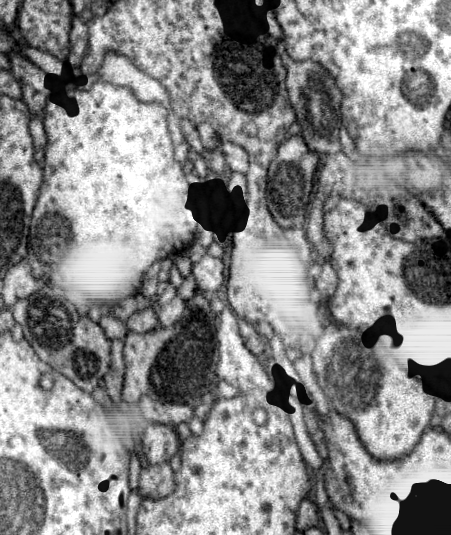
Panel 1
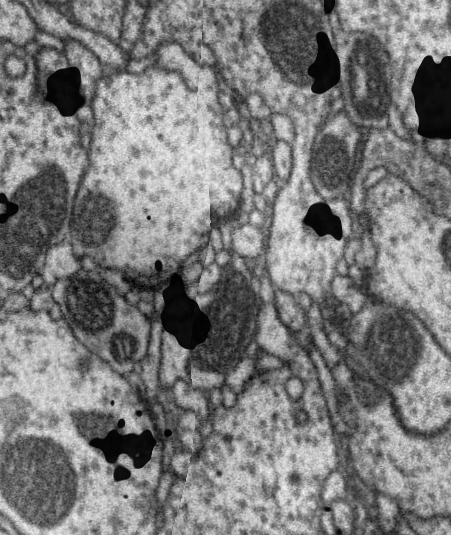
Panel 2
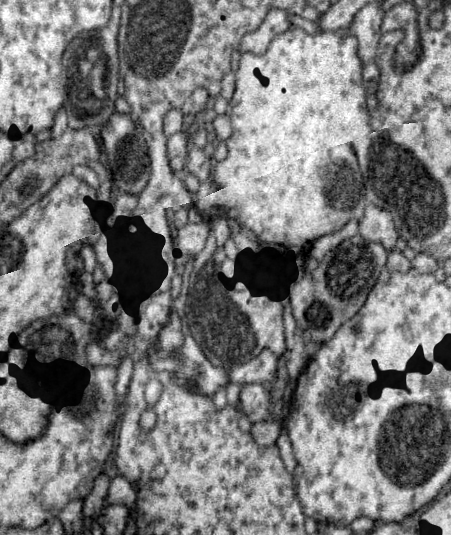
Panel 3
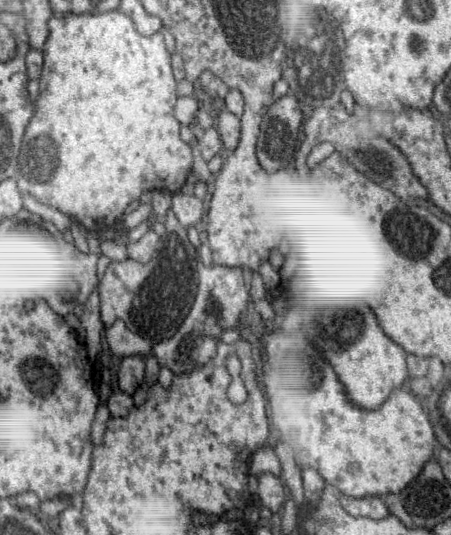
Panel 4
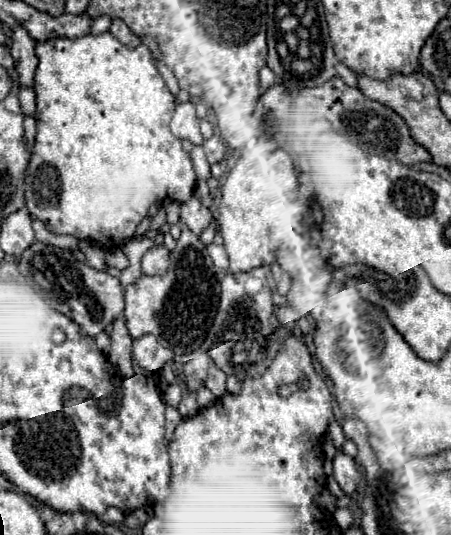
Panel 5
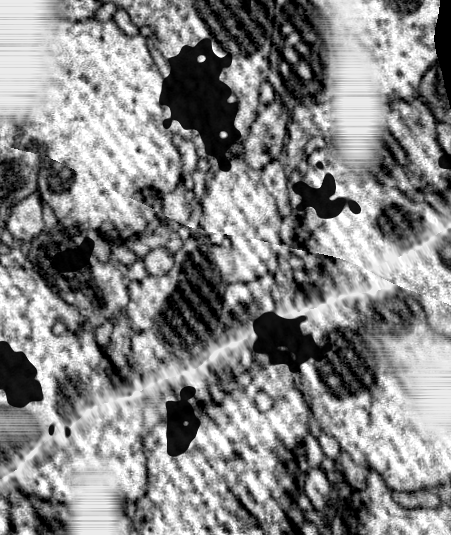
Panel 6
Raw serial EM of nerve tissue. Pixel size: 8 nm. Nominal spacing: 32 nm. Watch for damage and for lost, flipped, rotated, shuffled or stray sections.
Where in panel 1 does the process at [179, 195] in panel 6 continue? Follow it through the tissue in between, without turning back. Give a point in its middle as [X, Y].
[210, 274]

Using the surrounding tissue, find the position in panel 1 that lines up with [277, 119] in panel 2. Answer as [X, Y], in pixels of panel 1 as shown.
[230, 149]

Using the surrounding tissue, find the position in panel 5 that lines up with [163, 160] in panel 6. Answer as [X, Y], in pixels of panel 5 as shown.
[174, 168]

